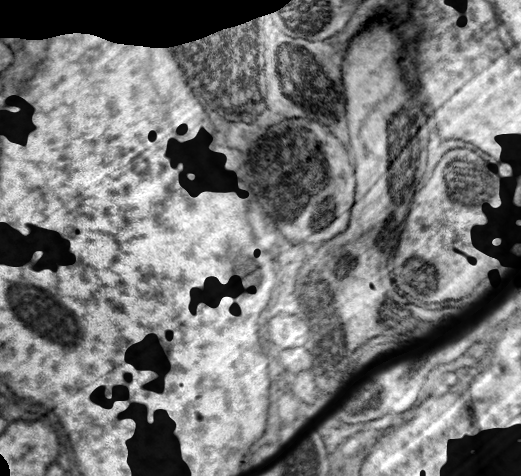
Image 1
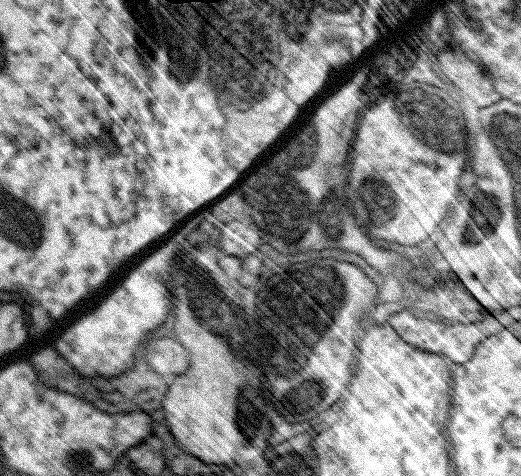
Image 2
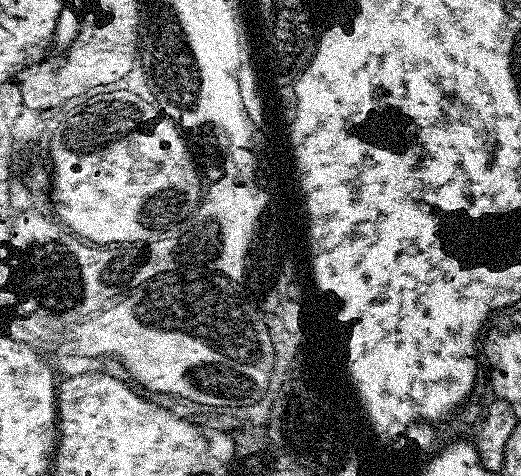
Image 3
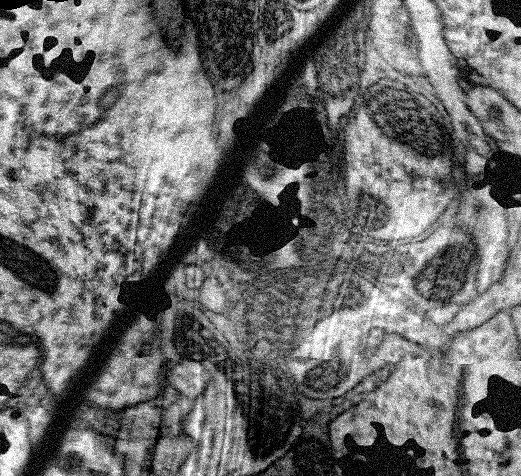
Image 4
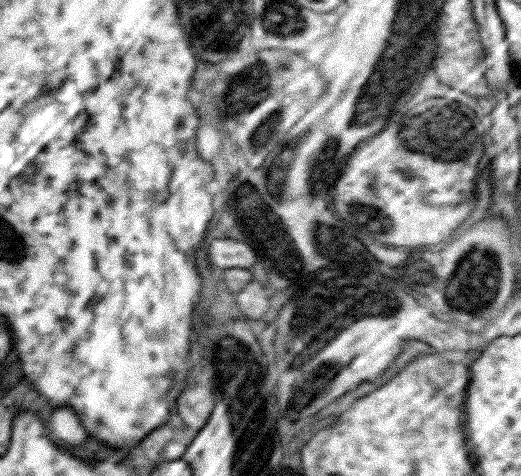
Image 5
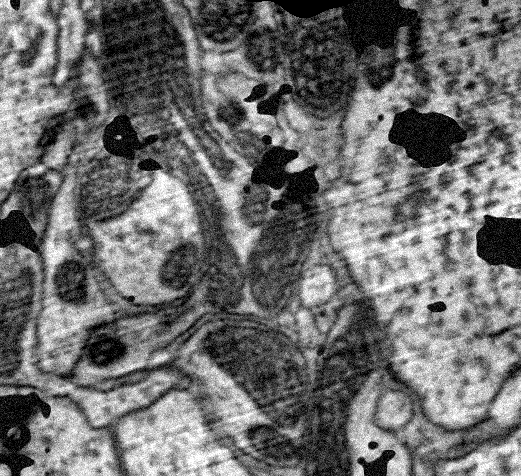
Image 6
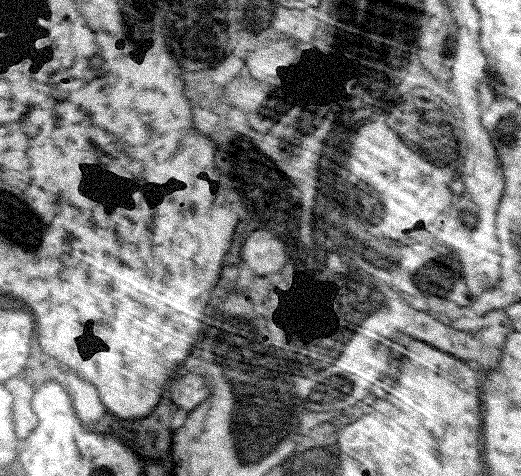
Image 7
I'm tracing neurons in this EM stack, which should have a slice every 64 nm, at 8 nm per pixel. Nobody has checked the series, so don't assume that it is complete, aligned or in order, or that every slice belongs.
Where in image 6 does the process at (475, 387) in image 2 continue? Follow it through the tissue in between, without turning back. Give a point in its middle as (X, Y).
(58, 454)

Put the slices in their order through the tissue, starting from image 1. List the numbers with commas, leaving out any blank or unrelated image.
1, 3, 5, 4, 7, 6, 2

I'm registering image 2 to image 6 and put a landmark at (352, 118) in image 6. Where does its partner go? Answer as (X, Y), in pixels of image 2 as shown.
(210, 110)

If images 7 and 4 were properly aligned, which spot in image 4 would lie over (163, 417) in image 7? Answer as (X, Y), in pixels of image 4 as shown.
(159, 400)

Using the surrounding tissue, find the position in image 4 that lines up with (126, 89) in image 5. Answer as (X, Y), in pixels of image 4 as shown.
(122, 133)

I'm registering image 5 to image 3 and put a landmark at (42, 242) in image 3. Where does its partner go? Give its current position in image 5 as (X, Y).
(485, 240)

